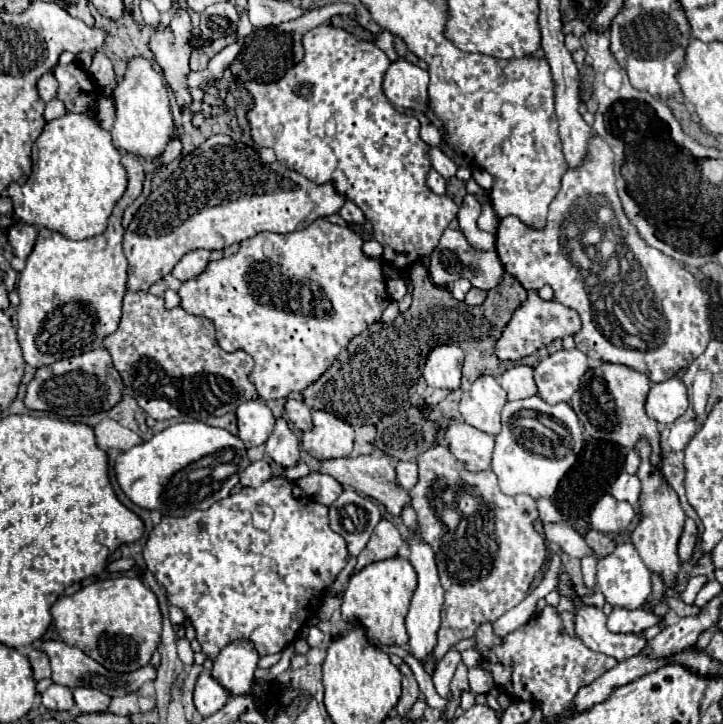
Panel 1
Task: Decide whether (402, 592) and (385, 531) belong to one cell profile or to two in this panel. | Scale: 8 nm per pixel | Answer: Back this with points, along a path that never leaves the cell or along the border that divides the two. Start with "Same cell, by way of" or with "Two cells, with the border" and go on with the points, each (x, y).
Two cells, with the border (353, 572), (362, 570), (364, 566), (372, 564), (372, 562), (387, 560), (388, 558), (393, 558), (394, 556), (398, 555)

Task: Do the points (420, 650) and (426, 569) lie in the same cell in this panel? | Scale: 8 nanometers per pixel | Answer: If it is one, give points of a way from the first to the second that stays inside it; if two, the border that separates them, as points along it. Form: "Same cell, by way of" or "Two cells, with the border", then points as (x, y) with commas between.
Same cell, by way of (425, 610)

